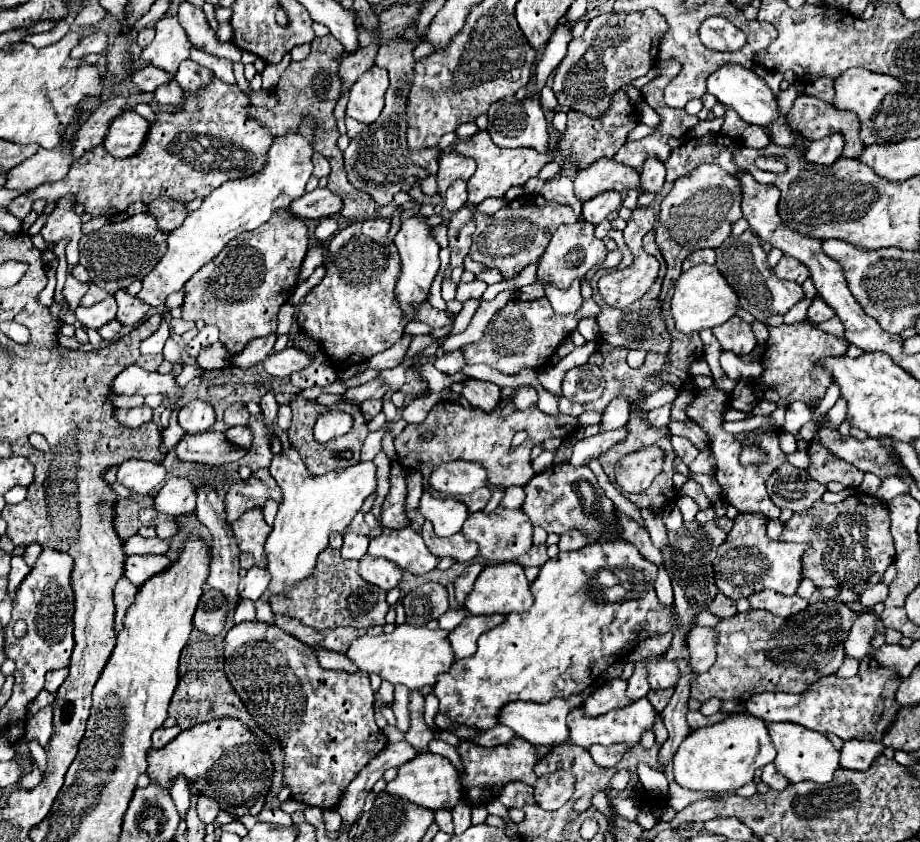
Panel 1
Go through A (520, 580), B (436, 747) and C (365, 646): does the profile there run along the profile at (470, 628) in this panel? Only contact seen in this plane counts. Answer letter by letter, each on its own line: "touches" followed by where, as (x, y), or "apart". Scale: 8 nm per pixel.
A: touches (486, 614)
B: apart
C: touches (451, 645)

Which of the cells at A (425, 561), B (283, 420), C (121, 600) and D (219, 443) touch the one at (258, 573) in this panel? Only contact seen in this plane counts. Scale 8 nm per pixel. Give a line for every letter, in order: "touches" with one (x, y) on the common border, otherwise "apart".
A: apart
B: apart
C: apart
D: apart

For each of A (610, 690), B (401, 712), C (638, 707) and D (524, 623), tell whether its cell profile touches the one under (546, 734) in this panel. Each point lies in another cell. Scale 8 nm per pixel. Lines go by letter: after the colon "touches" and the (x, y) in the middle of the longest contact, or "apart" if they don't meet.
A: touches (590, 694)
B: apart
C: touches (566, 724)
D: touches (537, 702)

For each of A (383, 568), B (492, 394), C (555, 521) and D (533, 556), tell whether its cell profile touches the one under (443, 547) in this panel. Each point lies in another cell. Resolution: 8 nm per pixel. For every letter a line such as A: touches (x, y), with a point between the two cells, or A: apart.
A: apart
B: apart
C: apart
D: apart

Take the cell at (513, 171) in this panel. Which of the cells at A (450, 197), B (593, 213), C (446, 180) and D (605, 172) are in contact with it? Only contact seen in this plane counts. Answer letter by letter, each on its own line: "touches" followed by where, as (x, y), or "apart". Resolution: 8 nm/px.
A: touches (467, 192)
B: apart
C: touches (471, 158)
D: apart

